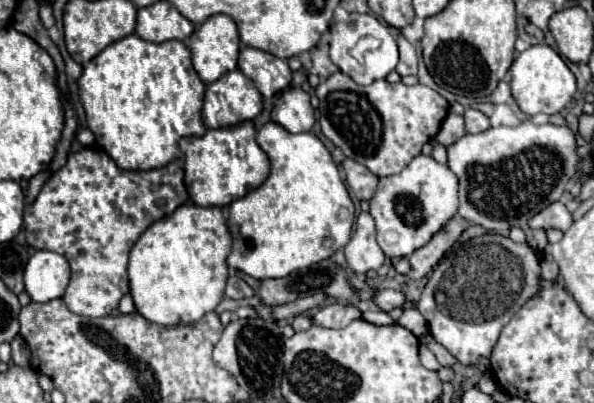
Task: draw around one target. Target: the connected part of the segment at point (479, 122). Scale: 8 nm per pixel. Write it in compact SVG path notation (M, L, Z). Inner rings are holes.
M465 109L463 119L465 119L465 131L467 133L481 133L481 131L491 127L489 119L481 111L477 111L477 109Z

